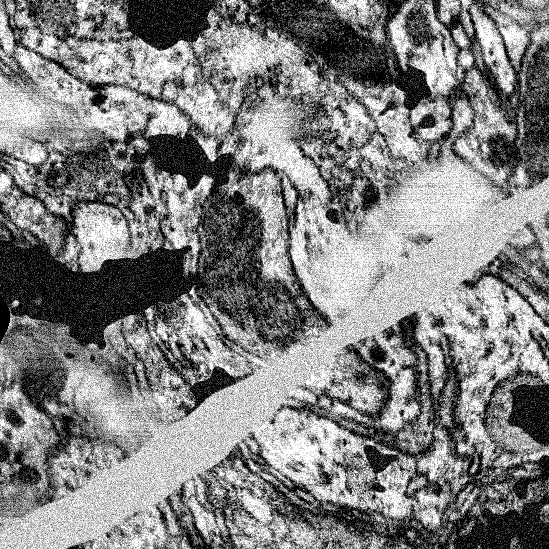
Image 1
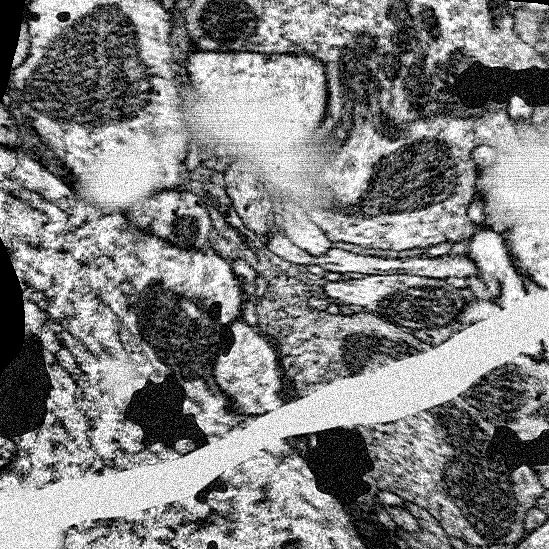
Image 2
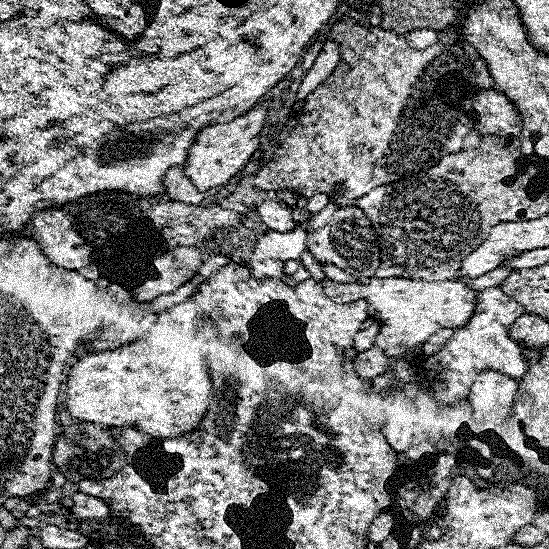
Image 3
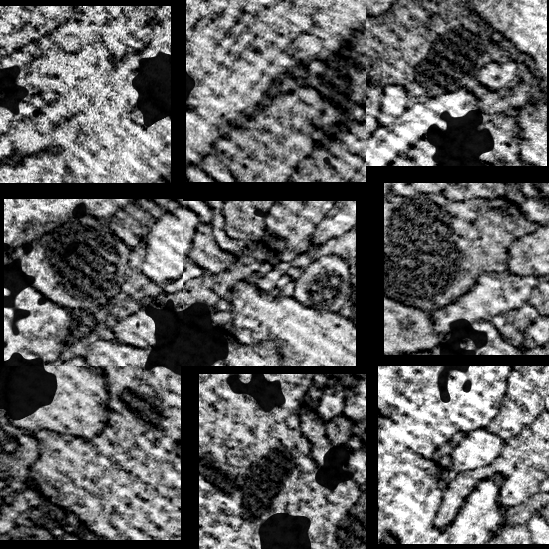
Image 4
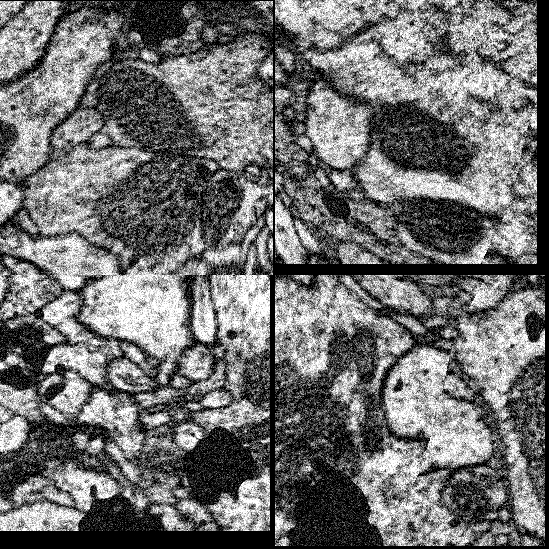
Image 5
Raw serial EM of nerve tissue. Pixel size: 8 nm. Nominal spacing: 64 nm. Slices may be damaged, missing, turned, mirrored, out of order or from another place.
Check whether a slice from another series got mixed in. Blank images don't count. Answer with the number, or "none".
1

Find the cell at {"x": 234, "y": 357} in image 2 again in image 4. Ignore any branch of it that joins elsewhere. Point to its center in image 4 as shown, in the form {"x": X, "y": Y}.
{"x": 176, "y": 242}

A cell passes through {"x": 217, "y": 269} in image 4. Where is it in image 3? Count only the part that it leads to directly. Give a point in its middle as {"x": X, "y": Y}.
{"x": 275, "y": 218}

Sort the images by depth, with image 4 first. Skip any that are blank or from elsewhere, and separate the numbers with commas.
4, 3, 5, 2

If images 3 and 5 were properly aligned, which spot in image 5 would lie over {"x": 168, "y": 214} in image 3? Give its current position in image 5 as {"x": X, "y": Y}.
{"x": 362, "y": 209}

